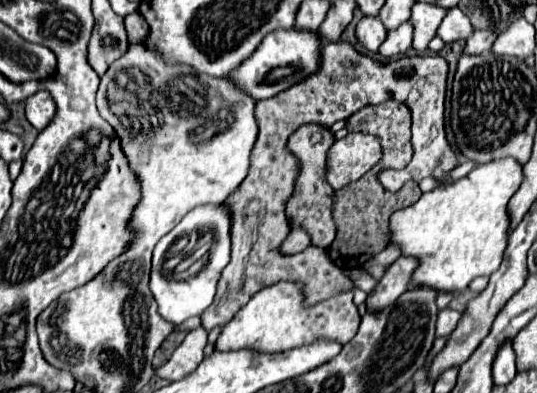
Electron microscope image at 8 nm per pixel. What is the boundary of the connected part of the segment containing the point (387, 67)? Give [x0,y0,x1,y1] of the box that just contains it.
[202,42,456,332]

